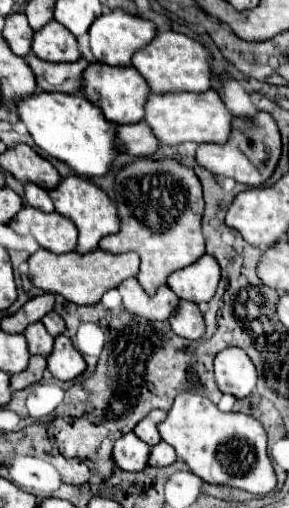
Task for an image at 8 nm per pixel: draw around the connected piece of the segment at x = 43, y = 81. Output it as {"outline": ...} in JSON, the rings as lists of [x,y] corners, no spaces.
{"outline":[[[32,52],[26,56],[28,66],[32,68],[36,76],[36,86],[42,92],[78,92],[82,84],[82,72],[88,66],[84,58],[72,64],[52,64],[52,62],[42,62],[38,56]]]}

